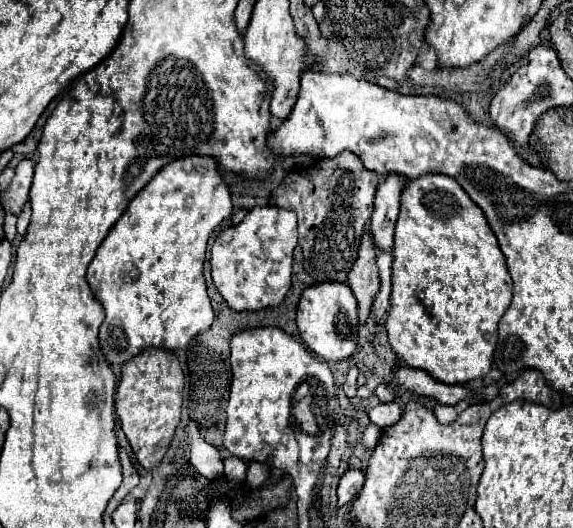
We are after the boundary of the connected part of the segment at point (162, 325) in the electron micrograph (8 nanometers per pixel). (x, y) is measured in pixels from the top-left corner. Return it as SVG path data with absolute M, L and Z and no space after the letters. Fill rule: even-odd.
M189 155L171 161L131 199L127 211L109 231L109 237L99 245L87 271L91 291L105 307L105 321L101 325L99 339L105 359L113 369L119 369L145 347L187 347L195 335L211 327L213 307L203 277L205 247L209 235L231 215L231 209L229 187L223 177L219 177L219 165L215 159L207 155Z

